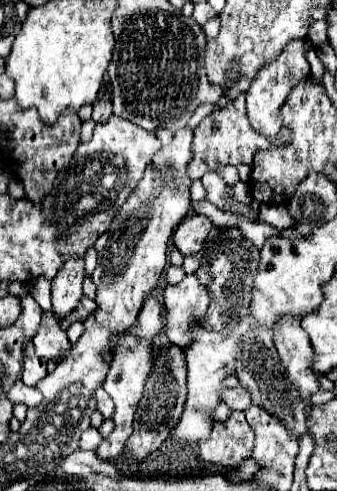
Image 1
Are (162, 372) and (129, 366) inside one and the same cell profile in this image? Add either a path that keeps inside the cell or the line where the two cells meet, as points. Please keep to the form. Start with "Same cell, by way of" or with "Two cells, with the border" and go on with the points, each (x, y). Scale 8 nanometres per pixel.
Two cells, with the border (124, 446), (133, 434), (137, 407), (139, 406), (139, 401), (143, 398), (145, 383), (149, 378), (154, 358)

